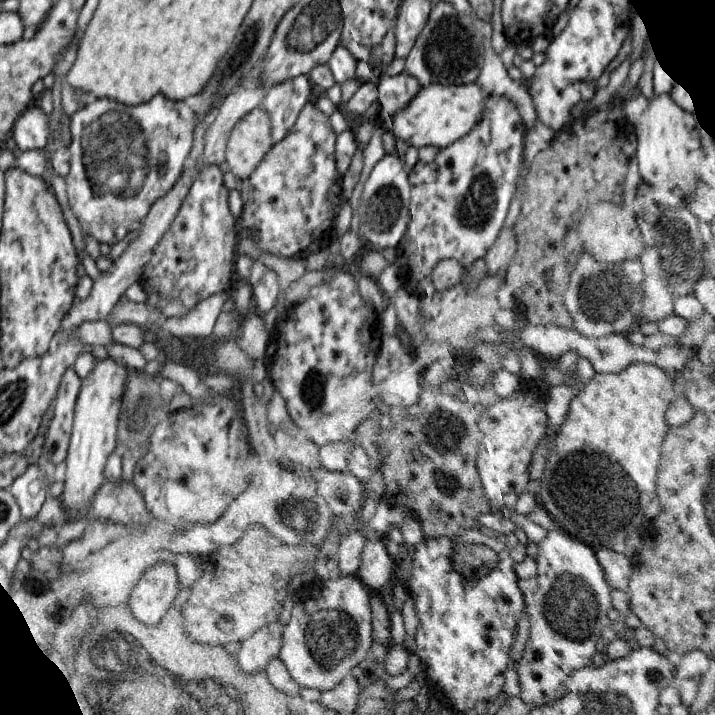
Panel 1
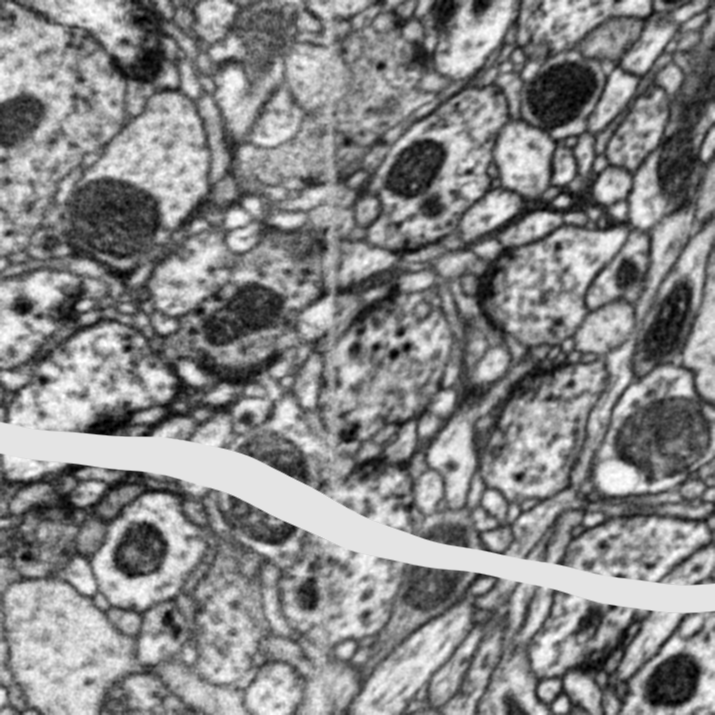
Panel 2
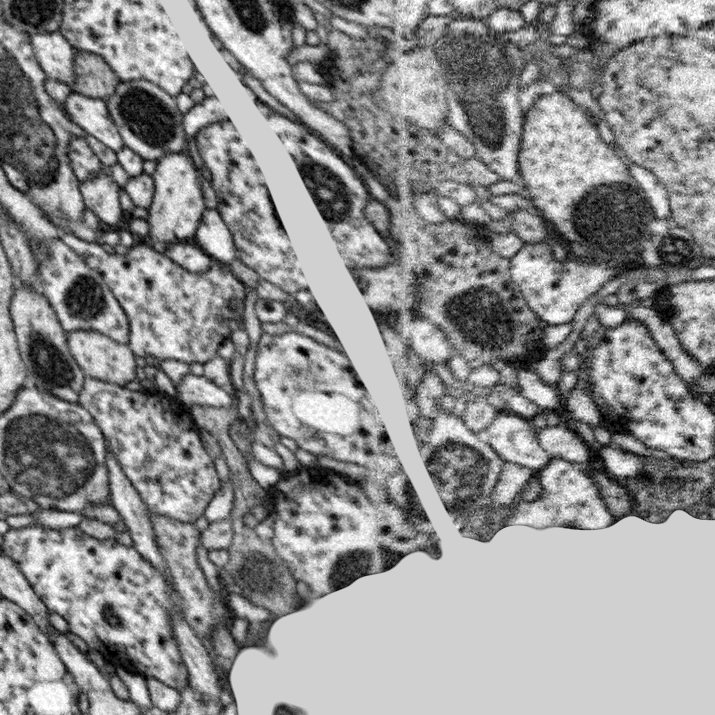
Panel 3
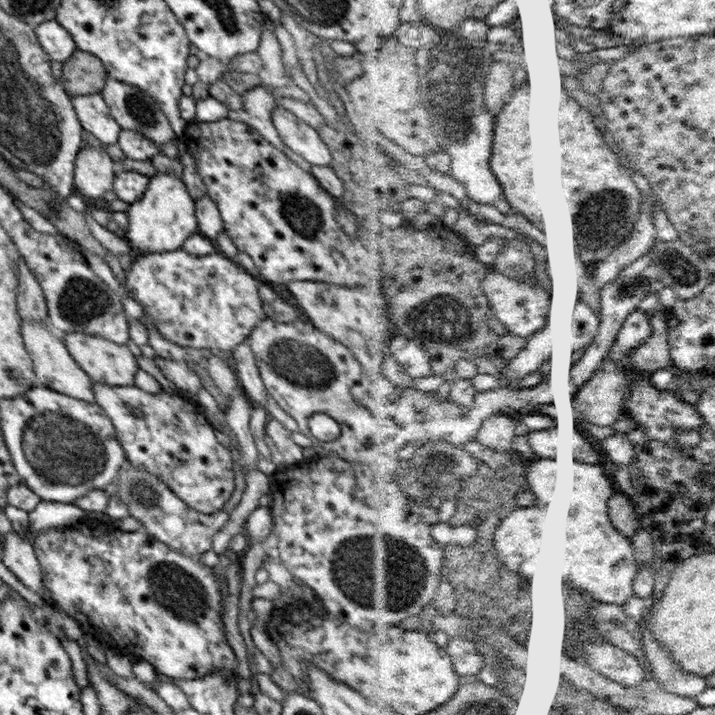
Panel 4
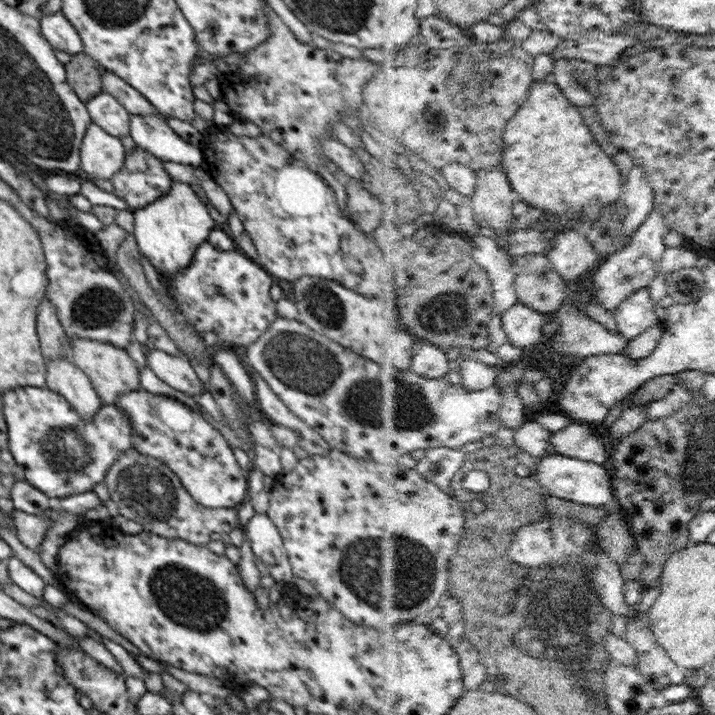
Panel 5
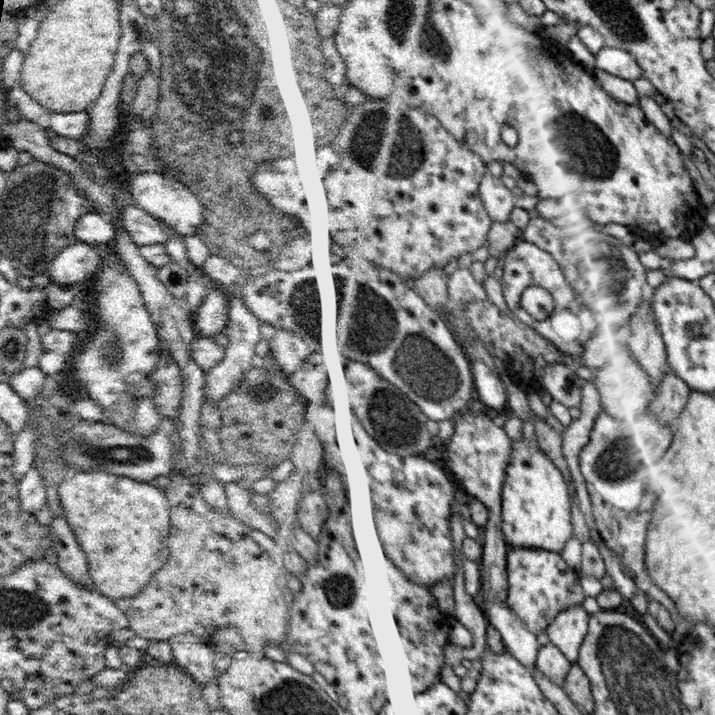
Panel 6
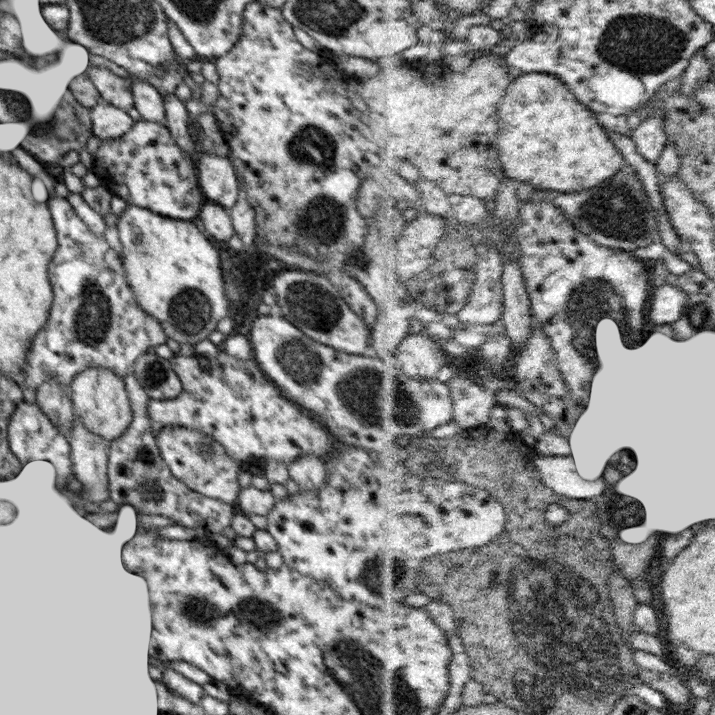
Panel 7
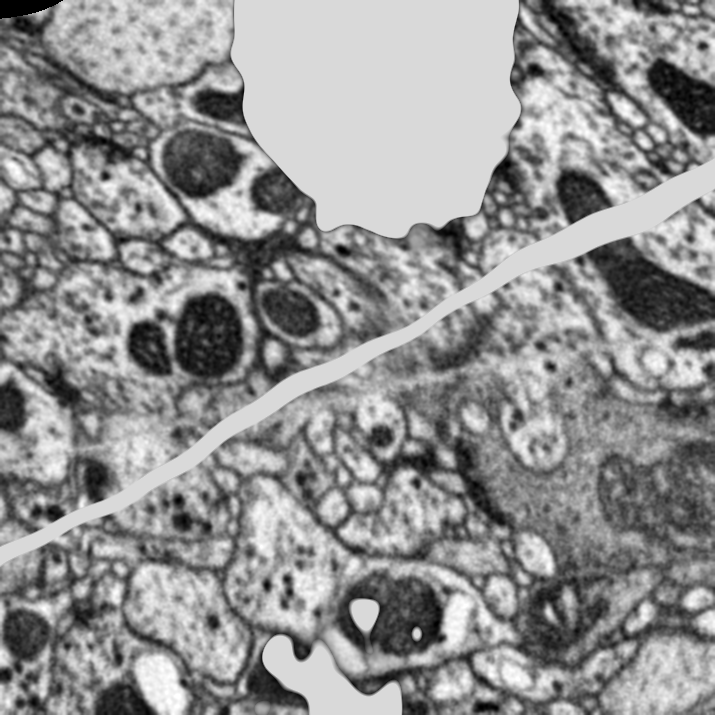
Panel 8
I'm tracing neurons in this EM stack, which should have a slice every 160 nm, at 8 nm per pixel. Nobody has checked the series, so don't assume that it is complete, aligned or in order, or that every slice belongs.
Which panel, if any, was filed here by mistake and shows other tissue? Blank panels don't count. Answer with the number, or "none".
none

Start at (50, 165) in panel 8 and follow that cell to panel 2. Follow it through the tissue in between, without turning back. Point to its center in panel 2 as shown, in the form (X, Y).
(613, 183)

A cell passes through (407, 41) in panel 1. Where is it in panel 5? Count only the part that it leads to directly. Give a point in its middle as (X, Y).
(105, 111)

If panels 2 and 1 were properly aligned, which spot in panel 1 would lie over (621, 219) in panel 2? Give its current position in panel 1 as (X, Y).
(322, 80)

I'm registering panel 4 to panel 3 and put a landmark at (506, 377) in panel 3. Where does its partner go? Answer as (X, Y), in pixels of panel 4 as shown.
(485, 383)

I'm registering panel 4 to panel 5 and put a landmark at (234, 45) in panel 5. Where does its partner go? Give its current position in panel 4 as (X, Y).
(221, 45)

